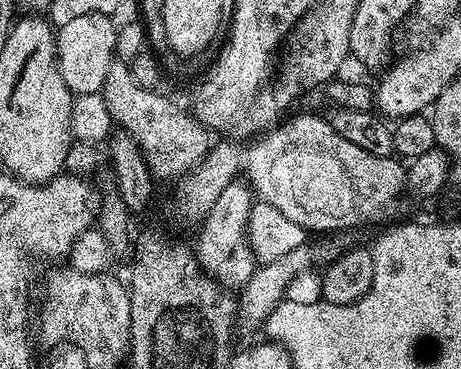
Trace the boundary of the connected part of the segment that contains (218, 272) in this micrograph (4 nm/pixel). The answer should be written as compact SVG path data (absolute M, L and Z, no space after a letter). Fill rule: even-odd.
M236 181L225 185L221 197L217 197L213 209L201 220L203 228L199 231L199 240L193 243L193 250L200 267L218 283L231 289L242 288L253 277L257 260L247 240L247 226L251 216L253 192L246 182Z

